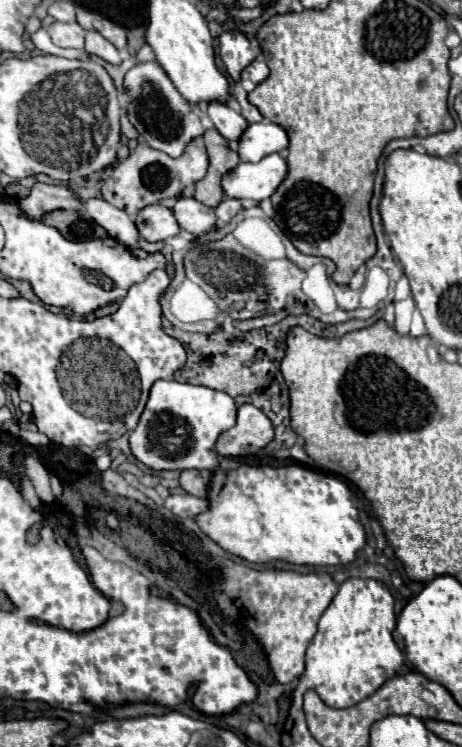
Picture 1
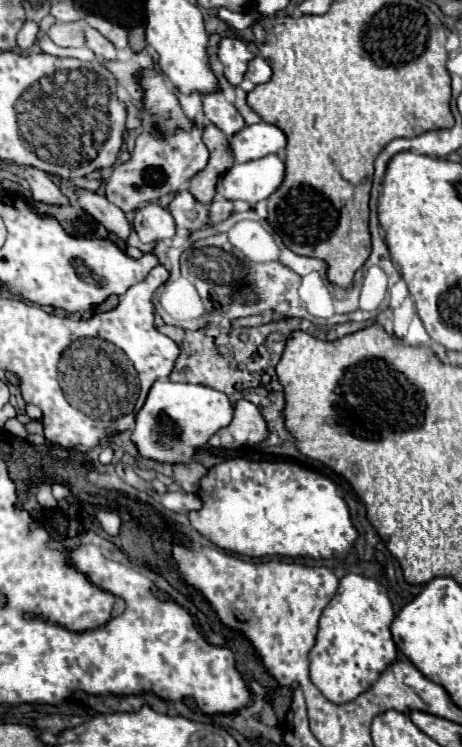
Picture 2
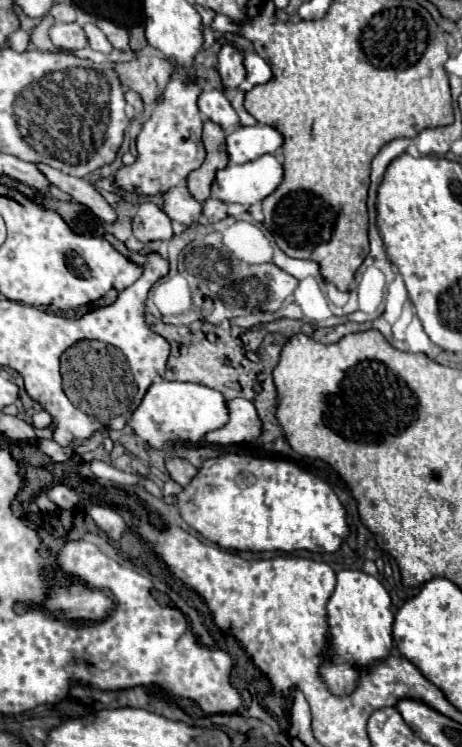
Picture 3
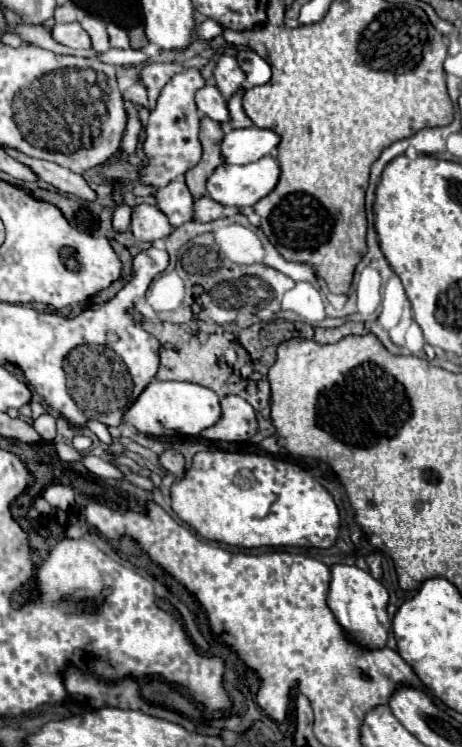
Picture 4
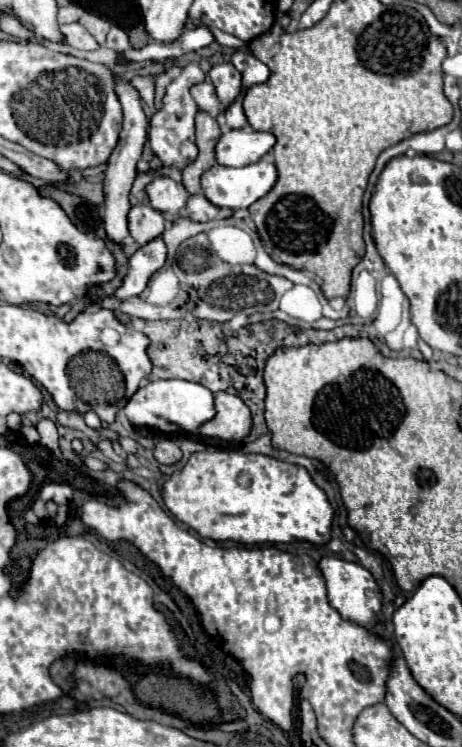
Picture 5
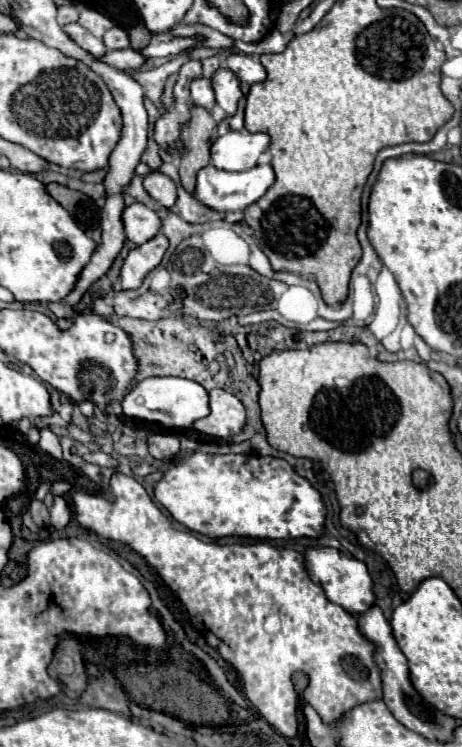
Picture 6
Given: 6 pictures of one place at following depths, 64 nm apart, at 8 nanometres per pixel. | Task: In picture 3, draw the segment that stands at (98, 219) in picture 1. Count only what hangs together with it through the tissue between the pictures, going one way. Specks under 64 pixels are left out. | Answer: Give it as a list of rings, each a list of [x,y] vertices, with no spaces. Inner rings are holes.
[[[38,164],[38,168],[48,176],[50,184],[68,192],[76,202],[84,204],[88,210],[92,210],[104,224],[114,224],[118,220],[116,216],[116,210],[114,206],[110,206],[104,196],[90,184],[86,182],[84,178],[74,178],[74,176],[68,176],[60,170],[54,170],[46,164]]]

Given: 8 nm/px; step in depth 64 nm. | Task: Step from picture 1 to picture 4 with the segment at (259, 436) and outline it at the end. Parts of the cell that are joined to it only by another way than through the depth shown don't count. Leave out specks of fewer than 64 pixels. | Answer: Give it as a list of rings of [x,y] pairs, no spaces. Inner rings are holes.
[[[226,396],[220,400],[222,404],[222,420],[206,428],[200,436],[206,440],[220,440],[220,442],[246,442],[250,440],[256,430],[256,414],[254,408],[240,396]]]

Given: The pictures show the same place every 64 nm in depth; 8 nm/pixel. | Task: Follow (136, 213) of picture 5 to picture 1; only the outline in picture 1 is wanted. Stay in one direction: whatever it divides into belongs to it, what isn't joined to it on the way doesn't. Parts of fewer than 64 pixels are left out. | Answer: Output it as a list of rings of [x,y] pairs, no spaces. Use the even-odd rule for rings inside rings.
[[[150,204],[142,208],[136,214],[136,226],[140,236],[148,242],[168,240],[170,236],[176,236],[180,232],[174,212],[162,204]]]

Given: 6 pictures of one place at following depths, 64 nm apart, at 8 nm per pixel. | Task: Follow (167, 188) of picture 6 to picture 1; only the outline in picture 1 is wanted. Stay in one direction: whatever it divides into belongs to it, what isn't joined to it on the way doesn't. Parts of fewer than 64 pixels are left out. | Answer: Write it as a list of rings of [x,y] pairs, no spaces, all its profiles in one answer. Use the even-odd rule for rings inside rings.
[[[178,198],[176,206],[174,206],[174,216],[180,224],[182,230],[190,232],[192,236],[202,236],[206,232],[210,232],[212,228],[216,228],[216,214],[214,208],[208,208],[200,202],[196,202],[194,198]]]

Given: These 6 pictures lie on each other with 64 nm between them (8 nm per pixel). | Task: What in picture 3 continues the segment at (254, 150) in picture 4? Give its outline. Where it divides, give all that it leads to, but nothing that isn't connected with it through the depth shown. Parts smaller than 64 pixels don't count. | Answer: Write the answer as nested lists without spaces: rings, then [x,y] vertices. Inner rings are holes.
[[[266,124],[240,126],[226,138],[228,156],[232,164],[244,164],[260,158],[262,154],[272,154],[284,144],[280,132]]]

